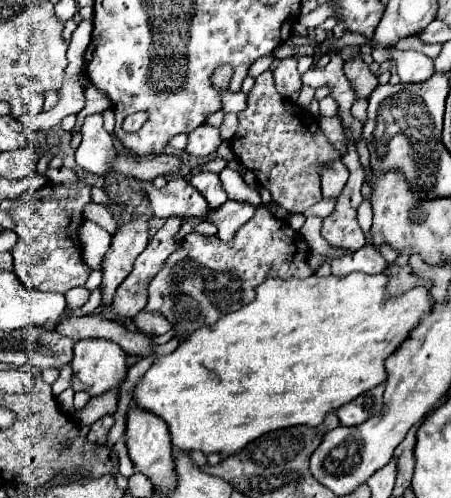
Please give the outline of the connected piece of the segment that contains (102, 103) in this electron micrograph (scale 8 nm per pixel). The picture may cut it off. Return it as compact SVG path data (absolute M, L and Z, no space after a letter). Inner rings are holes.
M84 77L84 81L86 81L86 89L84 89L86 107L78 113L78 123L76 123L76 129L74 129L74 131L80 131L80 125L82 125L82 121L84 121L84 117L86 117L88 113L102 113L102 111L106 111L106 109L112 107L112 103L108 101L108 97L102 95L102 93L90 83L88 77Z

